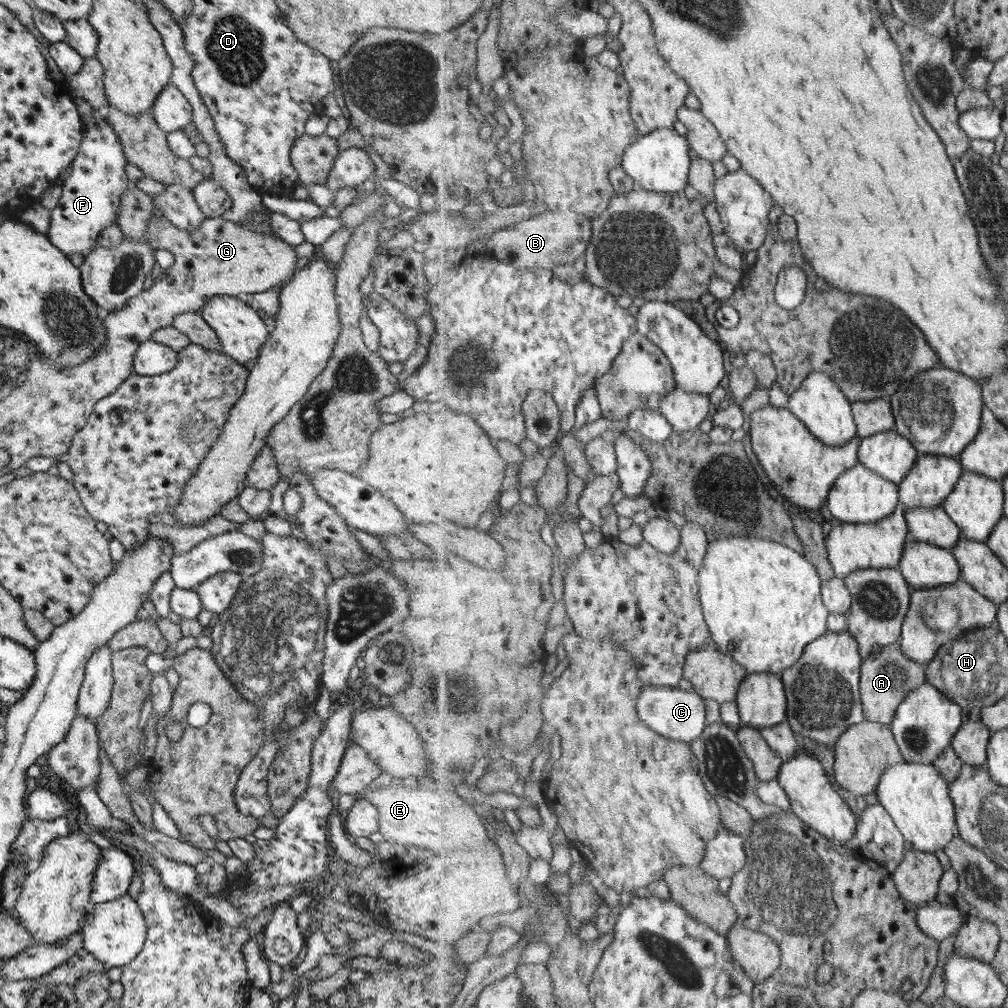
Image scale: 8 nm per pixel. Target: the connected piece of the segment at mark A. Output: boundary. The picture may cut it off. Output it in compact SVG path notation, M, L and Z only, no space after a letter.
M901 640L881 647L879 651L866 657L862 663L860 678L860 691L866 720L891 724L897 714L897 709L908 698L910 692L926 683L926 667L905 654Z

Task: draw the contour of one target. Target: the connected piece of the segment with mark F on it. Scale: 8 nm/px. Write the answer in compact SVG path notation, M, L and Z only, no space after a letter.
M92 118L83 125L82 138L69 173L60 187L60 197L50 210L47 240L63 254L87 256L96 246L101 230L116 222L120 198L129 187L125 174L126 159L115 133L105 119Z

